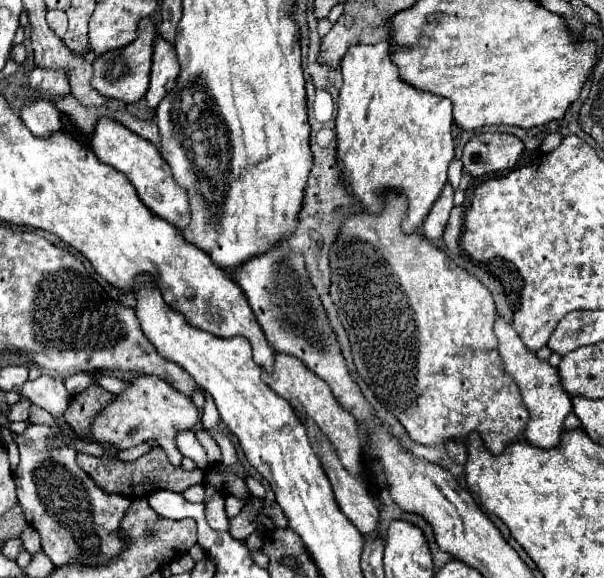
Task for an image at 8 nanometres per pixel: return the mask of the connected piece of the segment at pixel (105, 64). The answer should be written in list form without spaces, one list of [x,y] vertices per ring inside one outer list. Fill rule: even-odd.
[[[146,17],[138,25],[138,37],[132,45],[126,45],[124,49],[118,49],[114,53],[104,53],[94,61],[94,77],[92,87],[96,91],[104,93],[110,99],[118,99],[122,103],[136,103],[146,95],[148,83],[150,83],[150,67],[152,67],[152,43],[158,37],[156,23]]]

